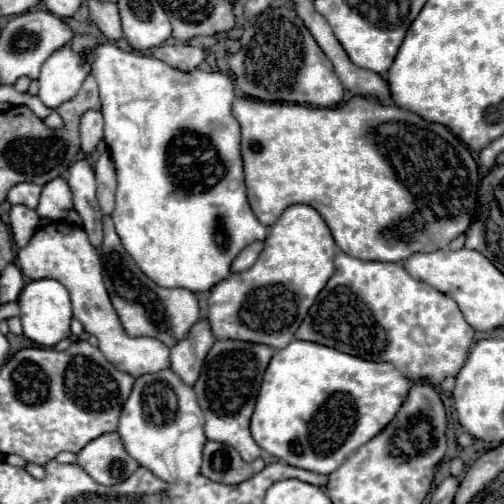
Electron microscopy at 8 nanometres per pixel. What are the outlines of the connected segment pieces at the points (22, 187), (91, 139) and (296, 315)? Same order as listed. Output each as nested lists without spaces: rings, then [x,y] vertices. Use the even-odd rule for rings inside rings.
[[[21,182],[15,188],[11,188],[7,200],[11,204],[25,204],[29,208],[37,208],[39,204],[39,196],[41,196],[41,186],[33,184],[33,182]]]
[[[85,112],[81,118],[81,148],[83,152],[89,156],[95,152],[95,148],[99,146],[99,142],[103,140],[103,116],[101,112]]]
[[[309,204],[289,206],[269,228],[257,262],[239,274],[221,280],[207,300],[207,318],[217,338],[259,342],[285,348],[303,322],[303,316],[335,272],[335,240],[321,214]]]

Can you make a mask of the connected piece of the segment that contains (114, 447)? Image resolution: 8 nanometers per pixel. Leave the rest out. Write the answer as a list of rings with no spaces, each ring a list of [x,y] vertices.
[[[117,432],[91,440],[77,456],[77,464],[99,484],[123,482],[139,468],[139,462],[127,454]]]

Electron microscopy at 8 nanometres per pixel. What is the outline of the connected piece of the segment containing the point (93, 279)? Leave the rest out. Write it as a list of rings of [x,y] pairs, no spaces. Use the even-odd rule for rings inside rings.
[[[55,220],[47,226],[41,226],[33,234],[27,248],[19,250],[17,256],[19,266],[27,278],[53,278],[69,290],[73,302],[73,316],[83,324],[85,332],[93,334],[99,340],[99,350],[115,368],[129,372],[131,376],[139,376],[143,372],[159,372],[169,366],[169,348],[161,340],[149,336],[129,336],[125,332],[103,284],[103,266],[99,260],[99,252],[89,242],[87,234],[79,224]]]

